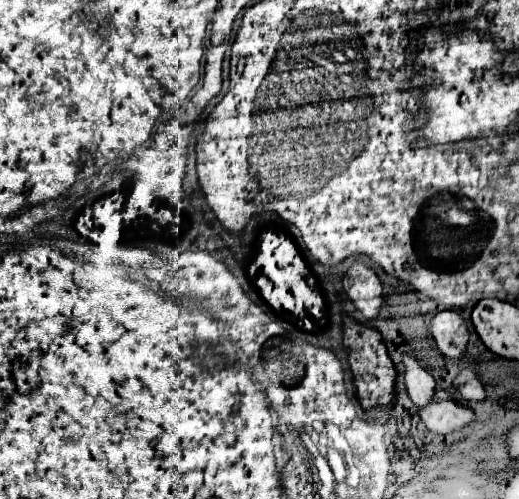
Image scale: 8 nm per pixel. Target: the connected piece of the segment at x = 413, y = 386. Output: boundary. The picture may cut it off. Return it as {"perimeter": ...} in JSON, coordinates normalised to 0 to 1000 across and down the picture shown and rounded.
{"perimeter":[[[778,713],[778,733],[782,733],[782,782],[786,782],[786,794],[794,798],[794,806],[802,814],[825,814],[825,806],[832,802],[836,794],[836,782],[840,782],[840,766],[836,758],[813,741],[805,733],[802,721],[794,721],[790,713]]]}

